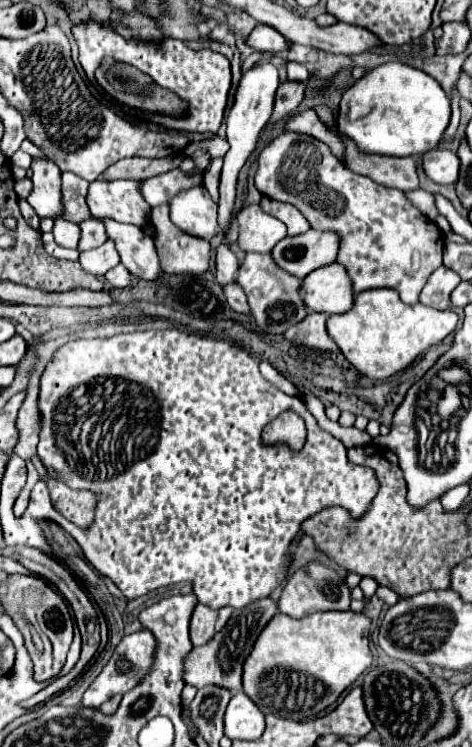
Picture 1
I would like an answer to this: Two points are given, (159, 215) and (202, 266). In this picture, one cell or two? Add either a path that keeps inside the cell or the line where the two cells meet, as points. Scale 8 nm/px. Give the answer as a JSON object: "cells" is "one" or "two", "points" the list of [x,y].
{"cells":"one","points":[[183,259]]}

